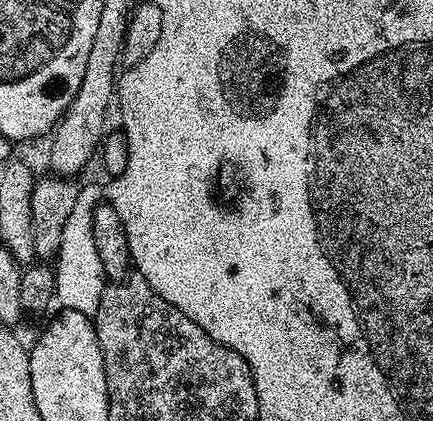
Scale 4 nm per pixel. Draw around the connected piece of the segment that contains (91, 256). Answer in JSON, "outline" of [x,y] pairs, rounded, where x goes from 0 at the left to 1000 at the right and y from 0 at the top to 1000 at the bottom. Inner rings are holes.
{"outline":[[[199,437],[185,442],[180,485],[171,485],[171,504],[162,504],[162,523],[152,523],[152,542],[143,542],[143,580],[125,615],[129,658],[127,715],[150,736],[189,741],[219,751],[226,741],[231,705],[245,677],[236,646],[236,618],[226,618],[226,596],[217,589],[217,542],[212,539],[212,496],[226,487],[222,451]]]}

